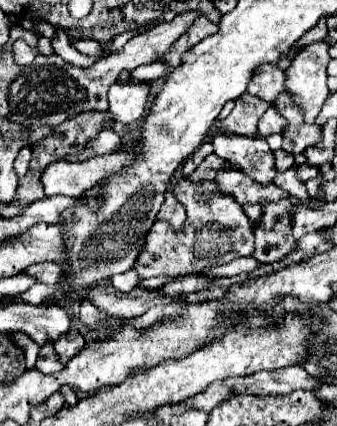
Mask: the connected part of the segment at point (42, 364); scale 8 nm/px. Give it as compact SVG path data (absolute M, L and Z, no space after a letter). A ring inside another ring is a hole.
M41 346L39 348L39 358L37 358L37 364L35 368L45 372L45 374L51 374L51 372L58 372L63 369L63 364L59 360L55 360L55 352L53 352L53 346Z

